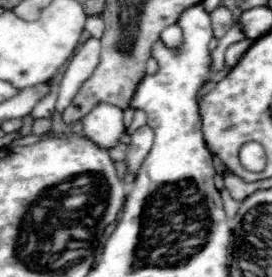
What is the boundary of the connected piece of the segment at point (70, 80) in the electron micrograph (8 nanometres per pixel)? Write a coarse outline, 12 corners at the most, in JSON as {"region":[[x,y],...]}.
{"region":[[91,37],[63,73],[57,113],[77,95],[99,63],[101,41]]}

